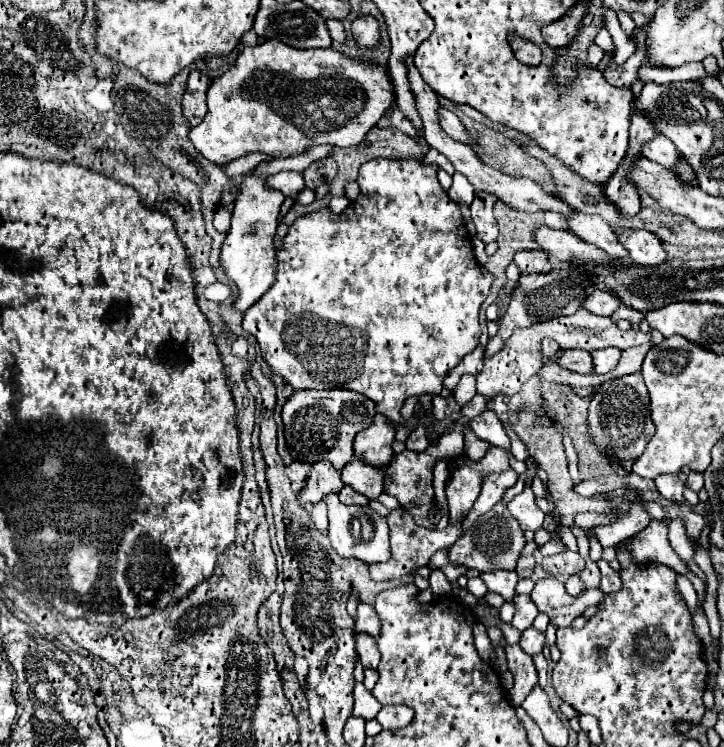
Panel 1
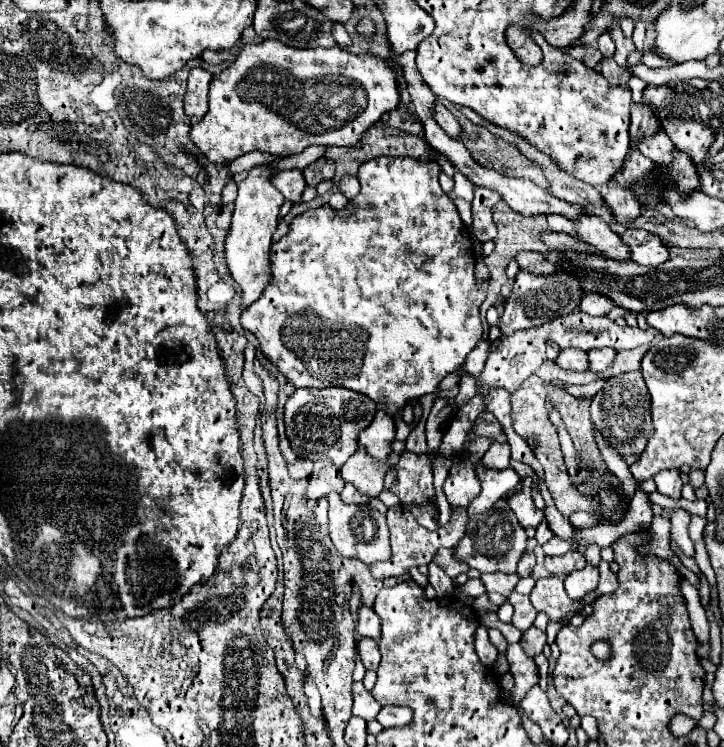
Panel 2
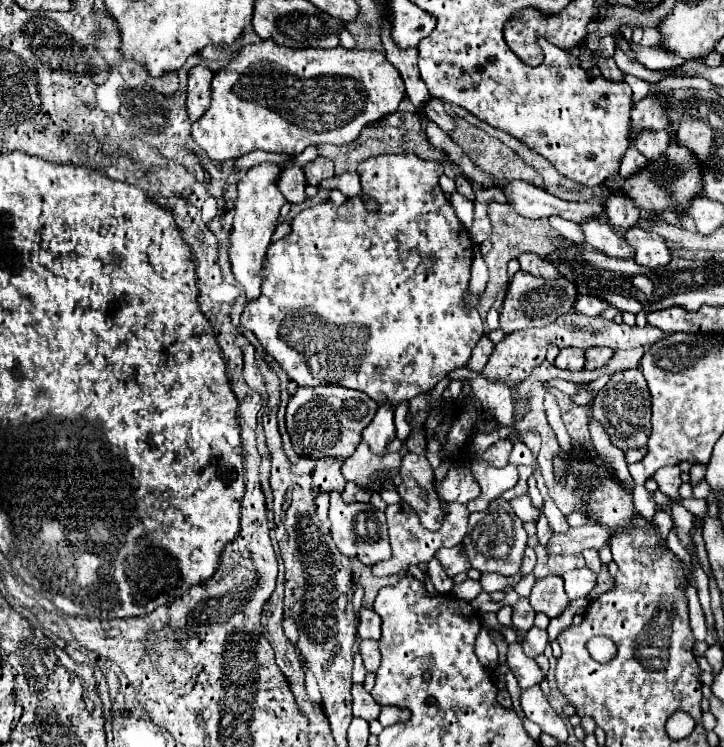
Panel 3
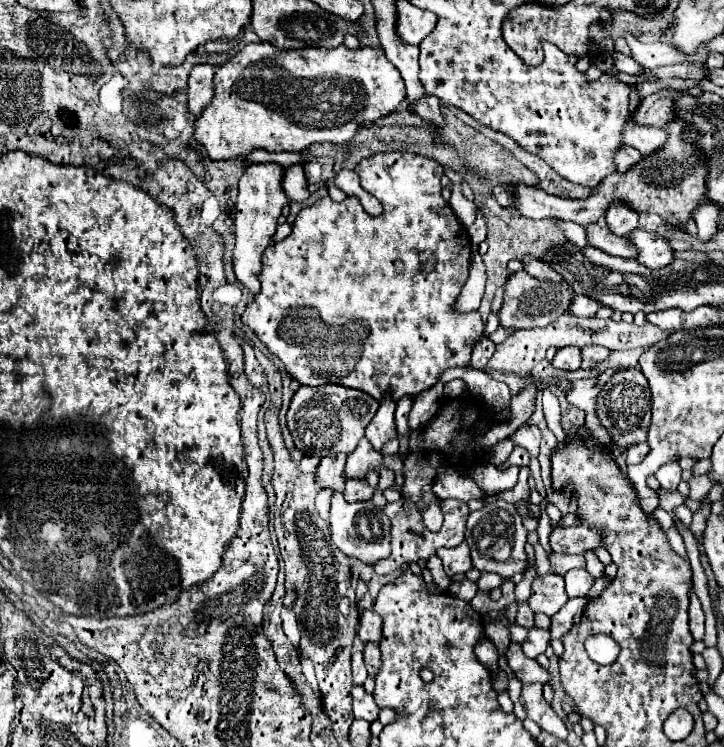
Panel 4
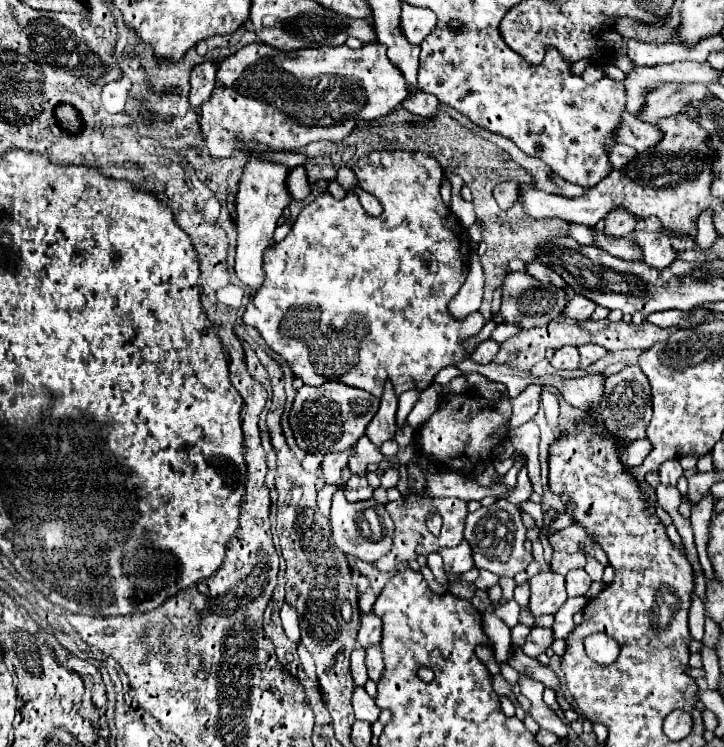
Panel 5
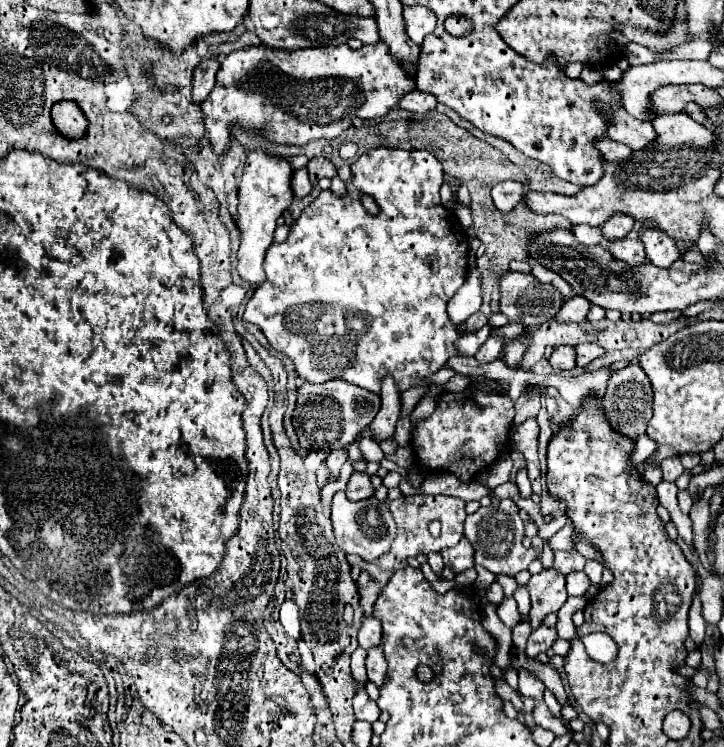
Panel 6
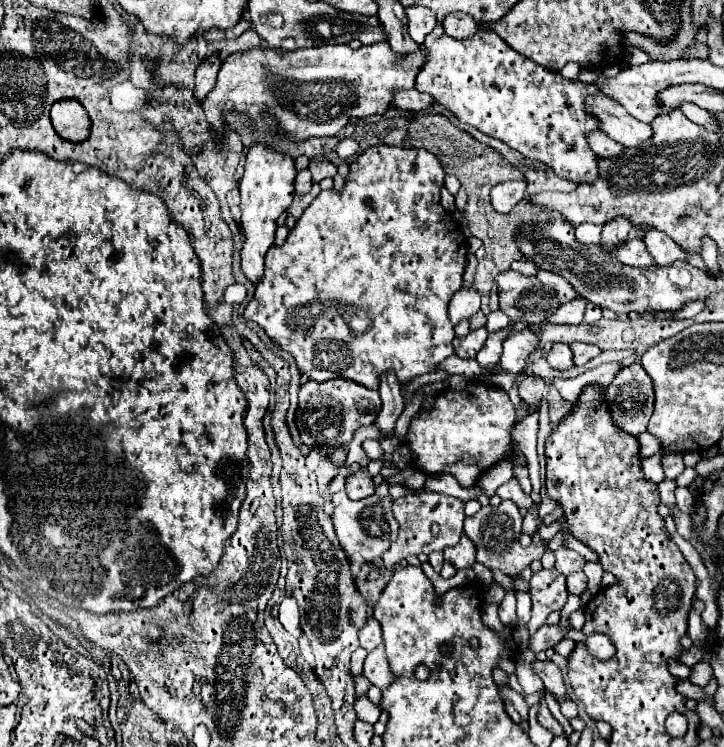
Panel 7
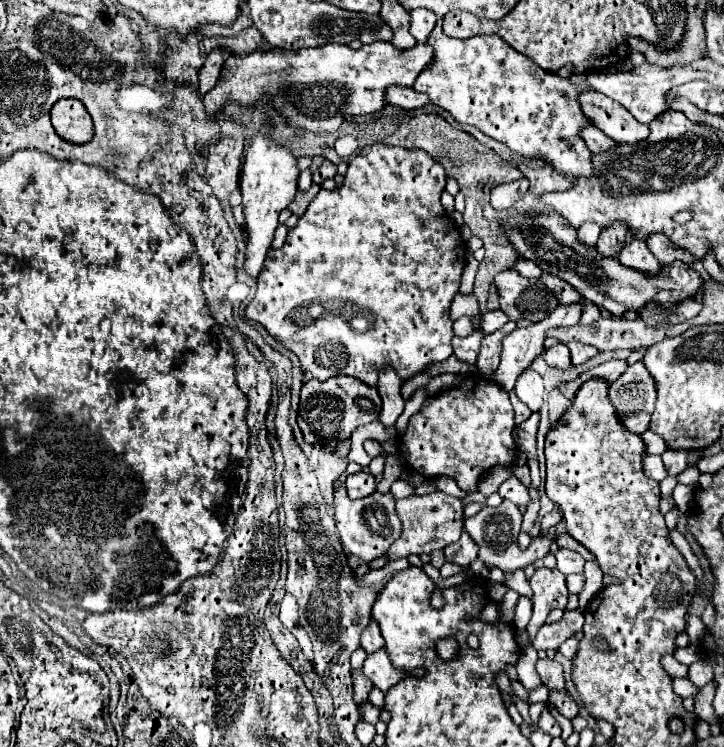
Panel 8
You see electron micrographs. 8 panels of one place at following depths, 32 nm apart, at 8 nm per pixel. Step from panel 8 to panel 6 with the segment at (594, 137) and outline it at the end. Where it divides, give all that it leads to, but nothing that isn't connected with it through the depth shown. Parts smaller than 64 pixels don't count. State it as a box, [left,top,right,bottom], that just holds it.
[596,138,632,164]

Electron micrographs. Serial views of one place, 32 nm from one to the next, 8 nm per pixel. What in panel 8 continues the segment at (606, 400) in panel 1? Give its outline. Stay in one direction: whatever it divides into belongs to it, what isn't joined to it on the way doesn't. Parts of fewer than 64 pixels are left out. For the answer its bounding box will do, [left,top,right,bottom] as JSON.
[608,362,656,434]

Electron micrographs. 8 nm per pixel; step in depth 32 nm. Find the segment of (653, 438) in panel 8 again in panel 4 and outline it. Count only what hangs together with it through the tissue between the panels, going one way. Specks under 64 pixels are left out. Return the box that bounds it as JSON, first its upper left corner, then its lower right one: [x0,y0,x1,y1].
[626,442,650,465]

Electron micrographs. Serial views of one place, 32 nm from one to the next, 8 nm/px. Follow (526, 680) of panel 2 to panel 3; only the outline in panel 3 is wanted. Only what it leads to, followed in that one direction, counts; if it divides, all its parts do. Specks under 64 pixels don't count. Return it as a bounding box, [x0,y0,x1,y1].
[508,642,544,692]

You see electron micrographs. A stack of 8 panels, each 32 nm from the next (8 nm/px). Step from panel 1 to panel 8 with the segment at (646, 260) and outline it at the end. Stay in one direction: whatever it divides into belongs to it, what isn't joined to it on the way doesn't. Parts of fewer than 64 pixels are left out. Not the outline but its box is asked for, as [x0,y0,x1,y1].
[646,232,694,266]

